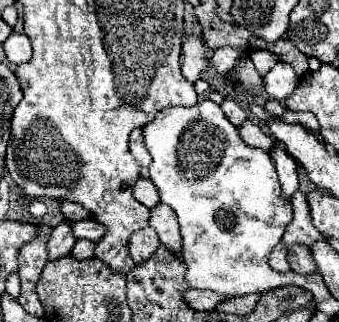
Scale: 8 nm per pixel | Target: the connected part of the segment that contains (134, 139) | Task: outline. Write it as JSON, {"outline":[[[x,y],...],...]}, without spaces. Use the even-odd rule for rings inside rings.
{"outline":[[[134,129],[130,133],[130,151],[132,151],[132,155],[134,155],[134,159],[138,161],[140,167],[148,167],[150,165],[150,153],[146,151],[142,129]]]}

